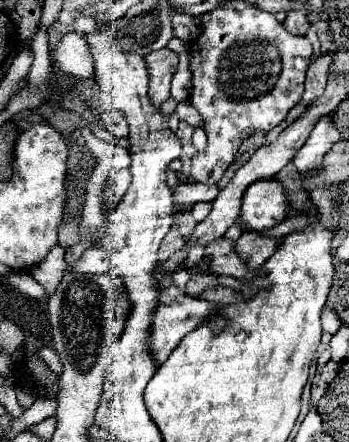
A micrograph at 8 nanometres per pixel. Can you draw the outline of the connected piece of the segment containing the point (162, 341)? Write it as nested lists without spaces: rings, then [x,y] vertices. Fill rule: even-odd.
[[[171,285],[169,289],[161,289],[159,307],[153,315],[153,327],[151,327],[151,351],[157,363],[163,363],[169,357],[169,353],[179,345],[179,341],[187,333],[191,333],[191,329],[197,329],[203,321],[207,321],[207,317],[211,317],[211,311],[215,311],[215,303],[183,295],[175,285]]]

